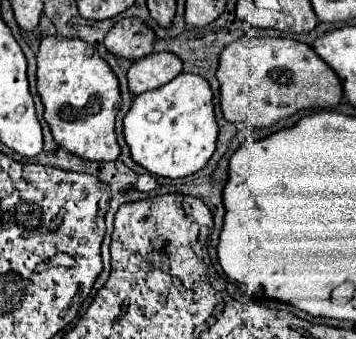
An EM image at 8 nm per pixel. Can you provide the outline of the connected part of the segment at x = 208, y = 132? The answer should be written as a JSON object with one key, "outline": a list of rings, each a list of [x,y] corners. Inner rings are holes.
{"outline":[[[179,73],[167,85],[137,95],[123,119],[123,135],[131,159],[149,173],[167,179],[197,173],[213,155],[217,141],[217,121],[209,83],[201,75]]]}

